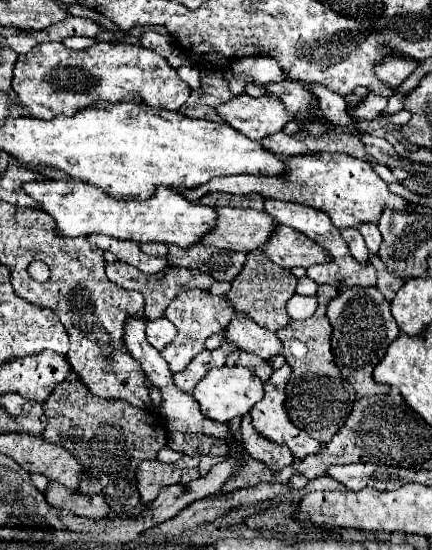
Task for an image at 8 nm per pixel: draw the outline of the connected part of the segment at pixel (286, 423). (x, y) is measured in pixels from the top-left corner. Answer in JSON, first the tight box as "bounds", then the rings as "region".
{"bounds":[250,365,320,461],"region":[[[284,365],[284,367],[276,369],[276,371],[270,375],[270,379],[264,383],[264,399],[252,407],[250,417],[252,417],[254,429],[256,429],[262,437],[266,437],[268,441],[272,441],[272,443],[276,443],[276,445],[288,447],[288,449],[292,451],[292,457],[298,459],[298,461],[302,461],[302,459],[306,459],[308,455],[318,453],[320,447],[318,447],[318,441],[314,441],[308,433],[304,433],[302,429],[290,425],[290,419],[288,419],[288,415],[284,413],[286,381],[288,381],[288,377],[290,377],[290,371],[292,371],[292,369],[290,369],[288,365]]]}

